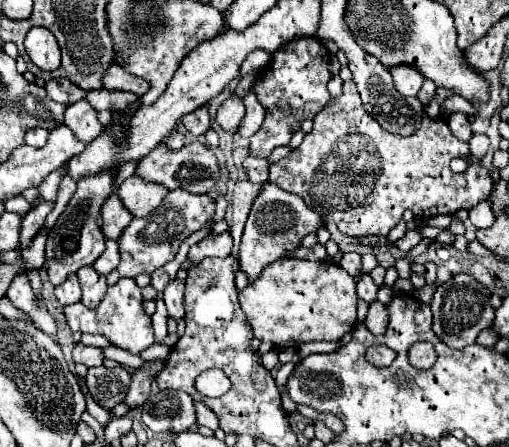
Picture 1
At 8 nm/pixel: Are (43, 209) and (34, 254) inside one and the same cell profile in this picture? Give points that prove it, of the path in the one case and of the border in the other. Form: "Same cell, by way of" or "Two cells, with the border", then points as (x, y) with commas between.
Two cells, with the border (20, 248), (28, 247), (32, 243), (32, 240), (34, 240), (35, 237), (37, 237), (38, 232), (43, 227), (45, 227)

